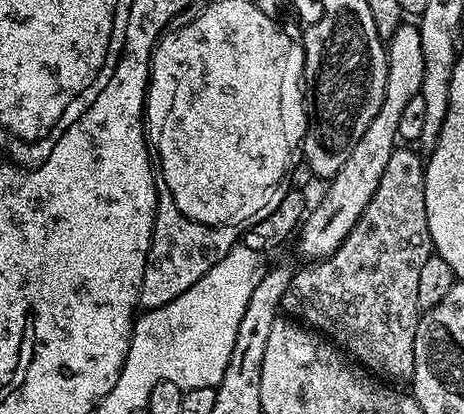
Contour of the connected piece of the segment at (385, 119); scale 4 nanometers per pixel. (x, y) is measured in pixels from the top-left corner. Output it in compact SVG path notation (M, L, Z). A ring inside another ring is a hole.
M388 97L381 103L381 111L369 123L369 131L357 139L357 147L353 147L353 152L349 154L349 159L345 159L345 167L337 171L335 177L330 178L327 194L319 201L319 206L312 208L308 212L301 228L297 233L299 249L307 259L329 258L334 255L342 241L353 230L359 217L366 209L366 205L374 198L378 183L381 181L382 172L389 162L389 157L396 144L395 132L399 129L399 124L405 119L409 106L404 101L399 101L399 109L391 109L391 100Z

